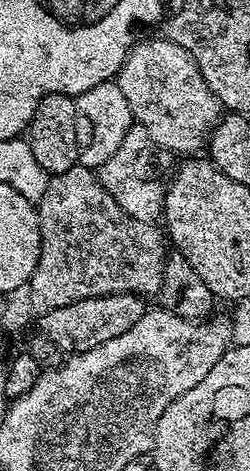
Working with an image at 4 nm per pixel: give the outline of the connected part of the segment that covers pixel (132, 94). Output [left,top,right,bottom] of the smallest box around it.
[117,39,221,155]

